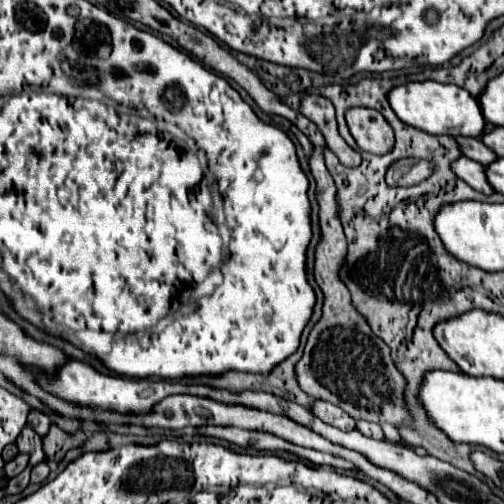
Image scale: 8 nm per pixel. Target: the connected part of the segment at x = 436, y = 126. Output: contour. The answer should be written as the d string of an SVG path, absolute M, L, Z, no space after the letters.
M434 80L426 82L410 82L404 86L396 86L388 94L390 106L396 112L396 116L428 134L450 134L450 136L472 136L480 138L486 126L480 102L464 88L454 84L440 84Z

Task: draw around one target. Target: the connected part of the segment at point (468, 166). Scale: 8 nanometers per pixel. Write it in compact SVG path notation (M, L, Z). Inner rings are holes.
M462 156L460 160L456 160L456 162L452 164L452 168L454 168L454 172L456 172L466 184L470 184L474 190L478 190L478 192L482 192L482 194L486 194L486 196L494 194L494 188L490 190L490 184L488 184L488 178L486 178L486 168L484 168L482 164L478 164L478 162L468 160L466 156Z

